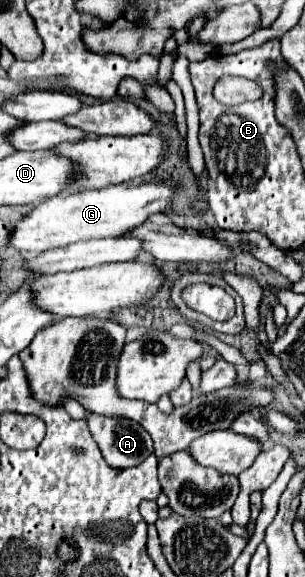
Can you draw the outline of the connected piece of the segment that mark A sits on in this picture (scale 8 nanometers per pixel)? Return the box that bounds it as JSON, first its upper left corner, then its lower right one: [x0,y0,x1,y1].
[86,411,154,469]

